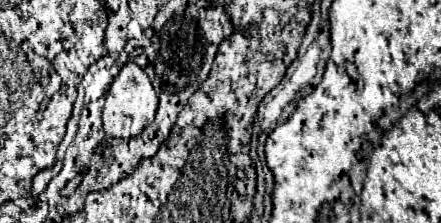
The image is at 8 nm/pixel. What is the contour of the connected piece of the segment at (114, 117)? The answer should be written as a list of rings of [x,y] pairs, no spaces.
[[[125,64],[119,74],[115,76],[109,92],[107,92],[107,102],[103,108],[103,128],[107,136],[127,136],[133,138],[133,122],[135,122],[135,136],[143,132],[145,126],[149,126],[155,118],[157,110],[157,94],[151,86],[151,80],[147,74],[137,66],[137,64]]]

